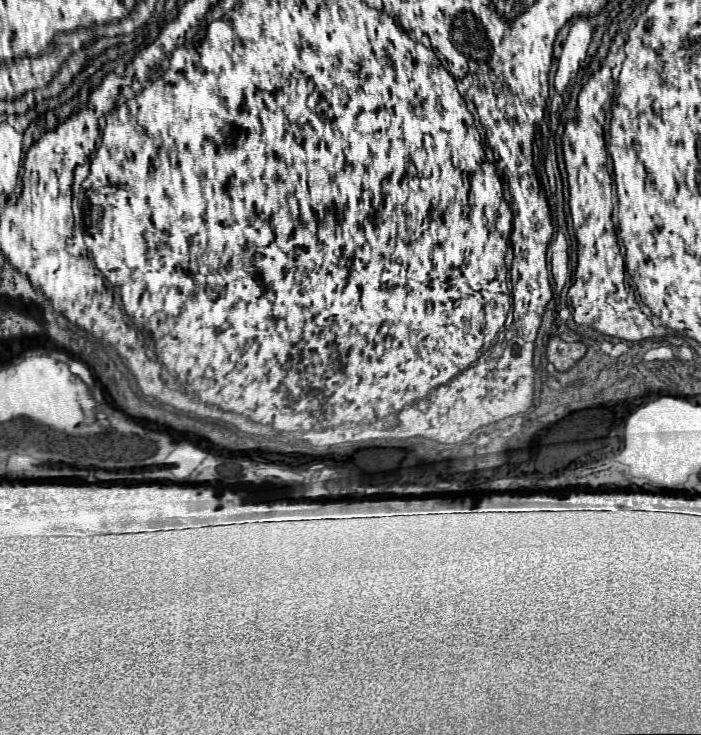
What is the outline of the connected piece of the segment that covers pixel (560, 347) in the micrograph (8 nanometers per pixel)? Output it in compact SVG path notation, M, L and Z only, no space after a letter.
M554 336L548 342L546 358L556 366L556 370L564 372L570 370L582 356L586 354L586 346L582 342L564 342L562 338Z

